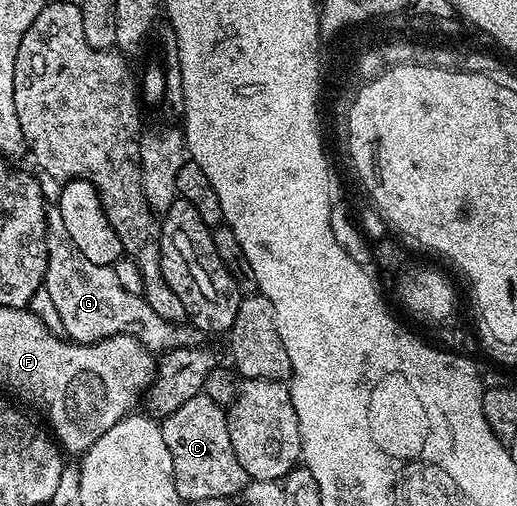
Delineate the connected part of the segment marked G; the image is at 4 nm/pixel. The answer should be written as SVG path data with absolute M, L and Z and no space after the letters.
M50 208L45 214L45 242L47 243L47 271L43 288L55 303L65 328L64 336L70 341L80 341L89 345L93 341L102 341L105 337L131 335L143 343L150 351L168 351L193 347L202 340L200 329L185 323L174 323L159 319L155 311L141 295L131 295L124 287L119 287L115 271L108 265L96 265L71 243L67 227L63 227L63 215Z

